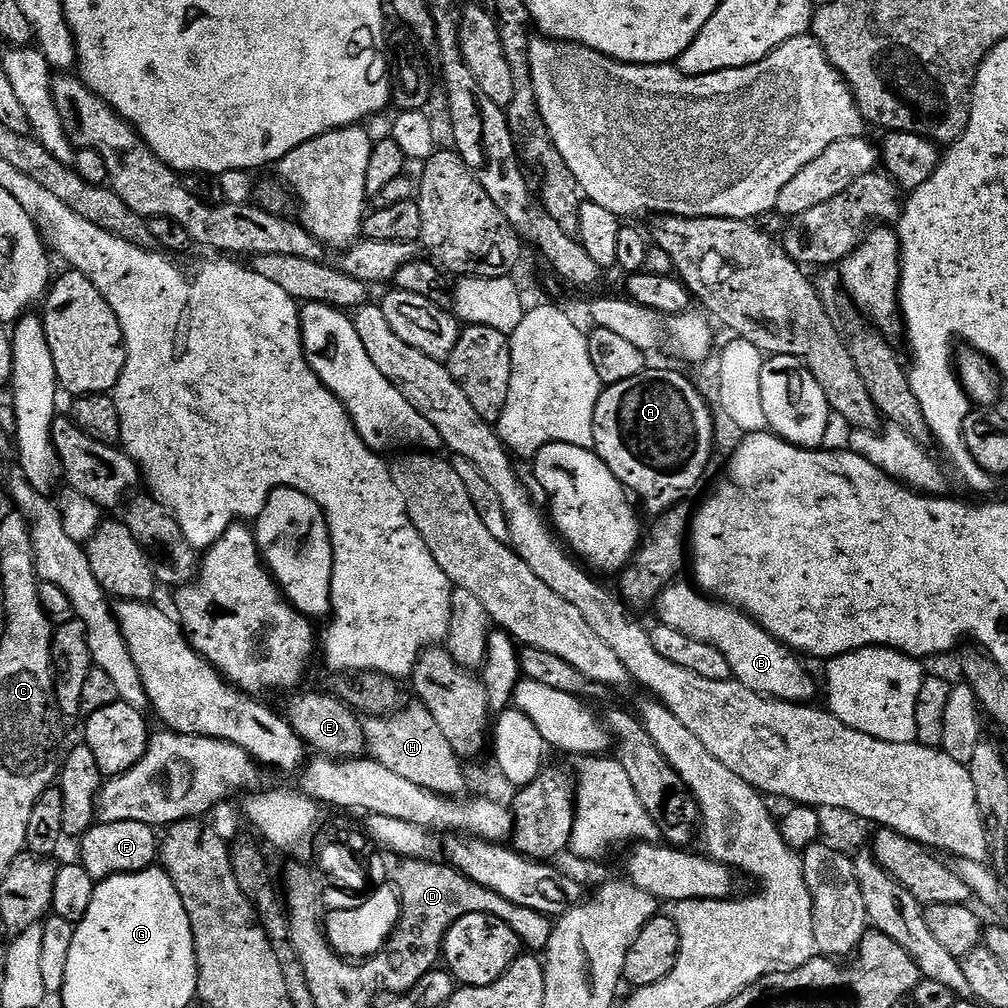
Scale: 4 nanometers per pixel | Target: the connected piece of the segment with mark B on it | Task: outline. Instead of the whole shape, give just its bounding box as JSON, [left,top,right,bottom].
[654,583,816,704]

